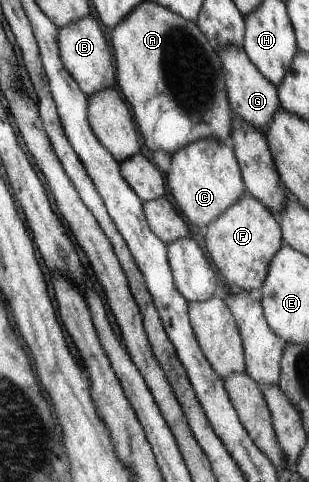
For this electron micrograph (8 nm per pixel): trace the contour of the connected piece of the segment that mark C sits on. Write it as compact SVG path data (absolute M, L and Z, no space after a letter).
M212 137L194 141L171 156L167 175L170 196L177 200L180 212L188 222L199 227L210 225L246 192L241 166L236 162L236 157L230 146Z

